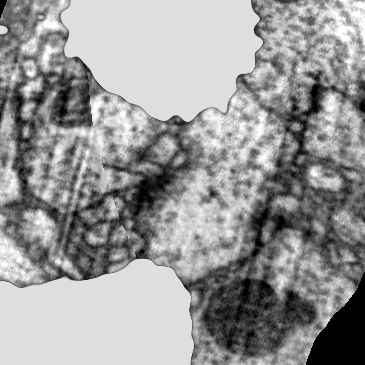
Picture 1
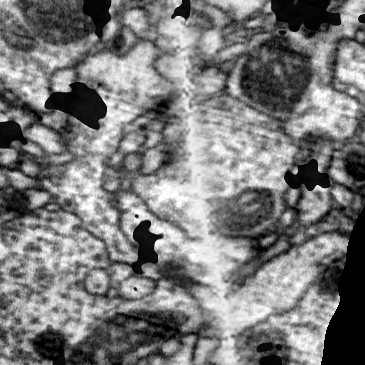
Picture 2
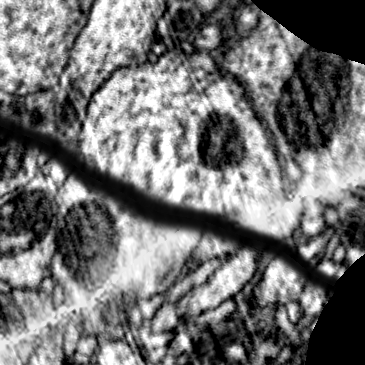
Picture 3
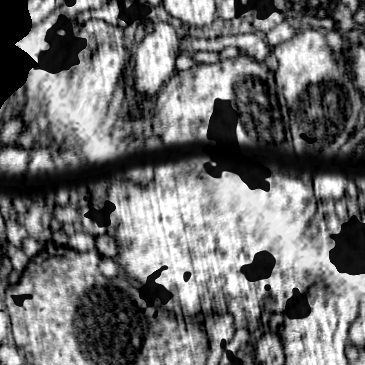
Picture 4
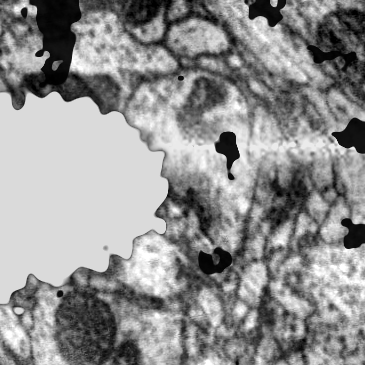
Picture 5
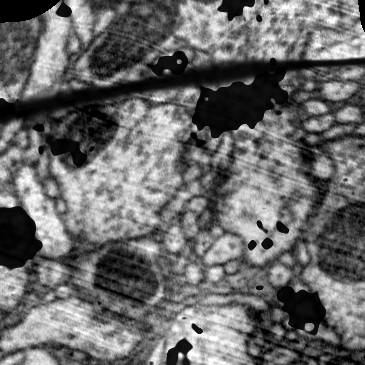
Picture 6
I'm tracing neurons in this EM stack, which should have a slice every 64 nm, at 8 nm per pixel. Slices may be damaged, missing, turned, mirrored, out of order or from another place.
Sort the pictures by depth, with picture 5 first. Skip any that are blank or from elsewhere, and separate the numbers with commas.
5, 2, 6, 1, 4, 3

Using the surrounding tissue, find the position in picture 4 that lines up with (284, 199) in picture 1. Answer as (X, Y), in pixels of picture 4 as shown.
(234, 319)

